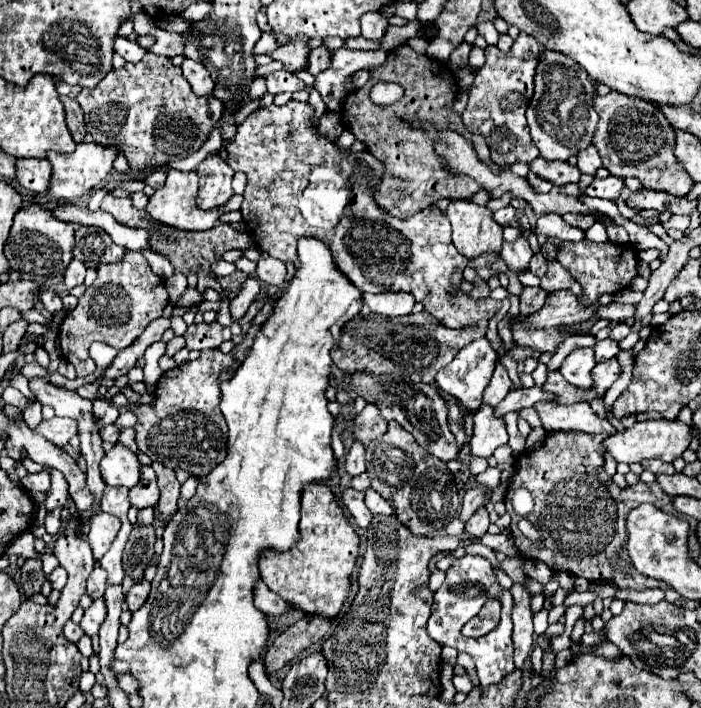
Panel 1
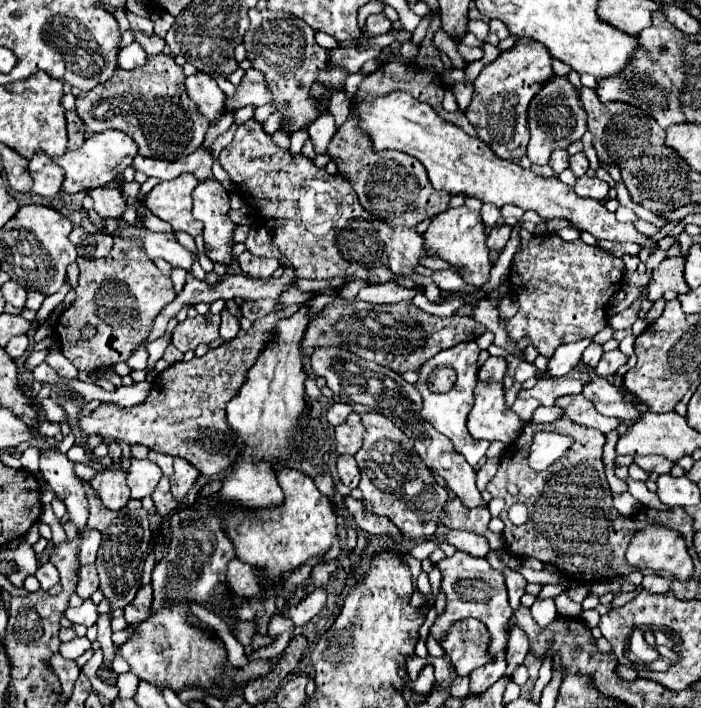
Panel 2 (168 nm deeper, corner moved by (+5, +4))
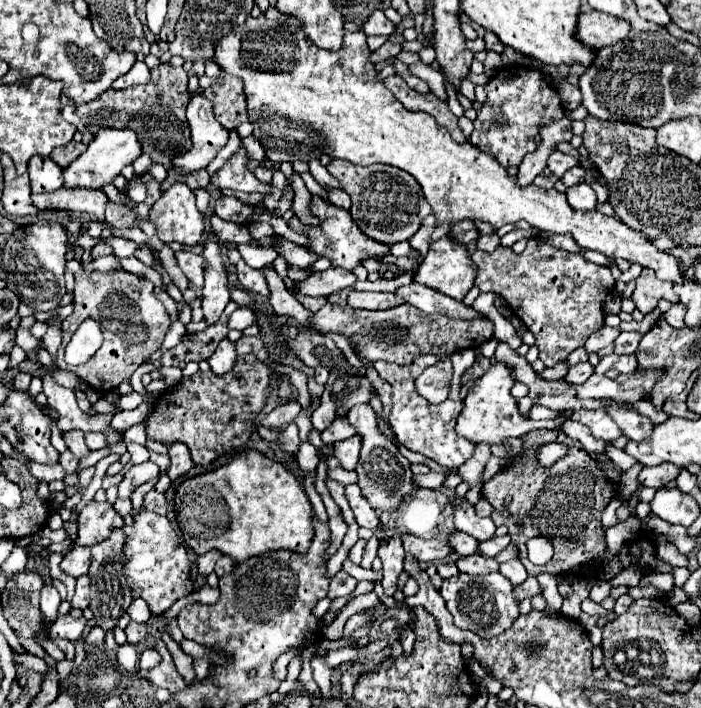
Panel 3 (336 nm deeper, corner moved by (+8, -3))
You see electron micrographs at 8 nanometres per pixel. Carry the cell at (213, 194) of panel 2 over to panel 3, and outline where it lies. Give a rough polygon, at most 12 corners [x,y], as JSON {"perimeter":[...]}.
{"perimeter":[[214,232],[202,244],[202,312],[214,324],[230,302],[228,272]]}

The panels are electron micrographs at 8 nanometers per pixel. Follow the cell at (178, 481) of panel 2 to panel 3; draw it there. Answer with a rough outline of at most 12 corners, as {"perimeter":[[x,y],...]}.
{"perimeter":[[172,444],[172,482],[194,468],[184,444]]}

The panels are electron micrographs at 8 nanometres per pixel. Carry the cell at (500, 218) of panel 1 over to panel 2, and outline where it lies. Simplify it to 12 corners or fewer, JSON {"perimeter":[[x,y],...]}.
{"perimeter":[[483,205],[481,219],[487,227],[495,227],[501,219],[497,207]]}

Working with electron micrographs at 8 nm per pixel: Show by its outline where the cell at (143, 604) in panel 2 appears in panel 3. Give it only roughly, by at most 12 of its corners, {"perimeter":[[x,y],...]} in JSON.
{"perimeter":[[140,622],[126,626],[128,644],[138,644],[148,626]]}

